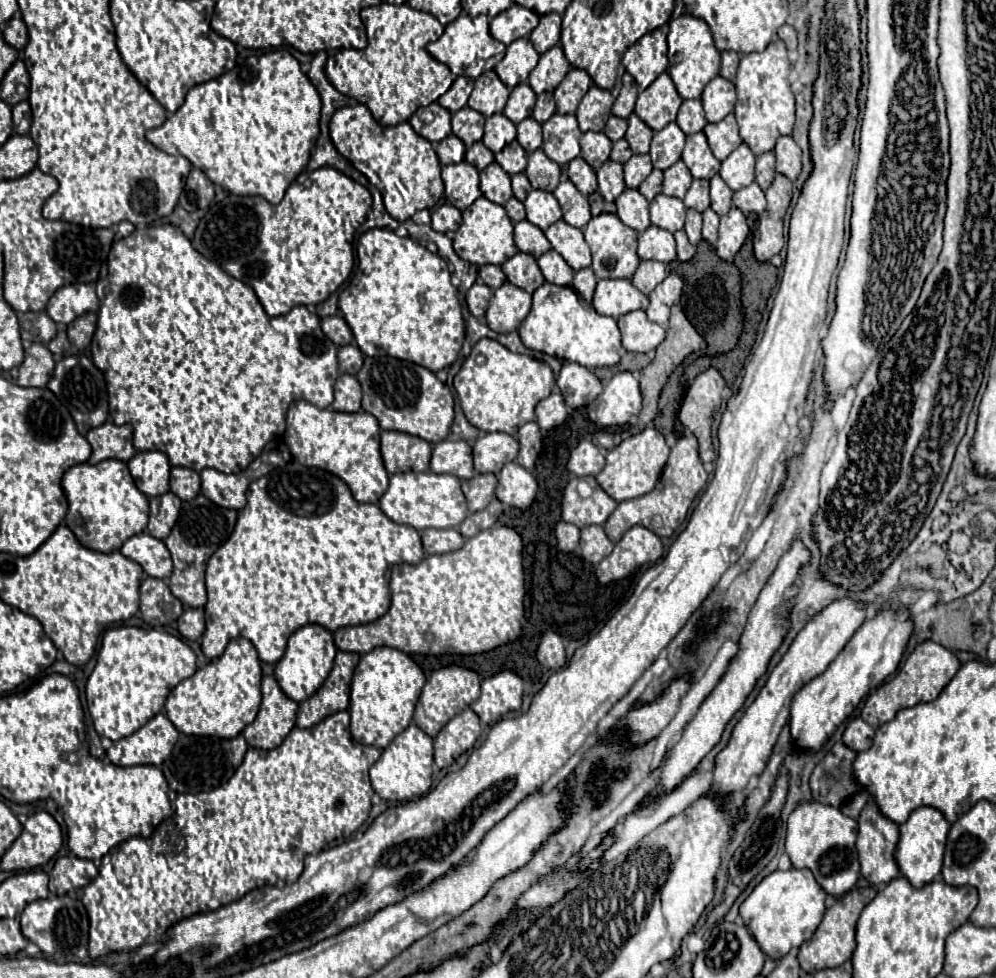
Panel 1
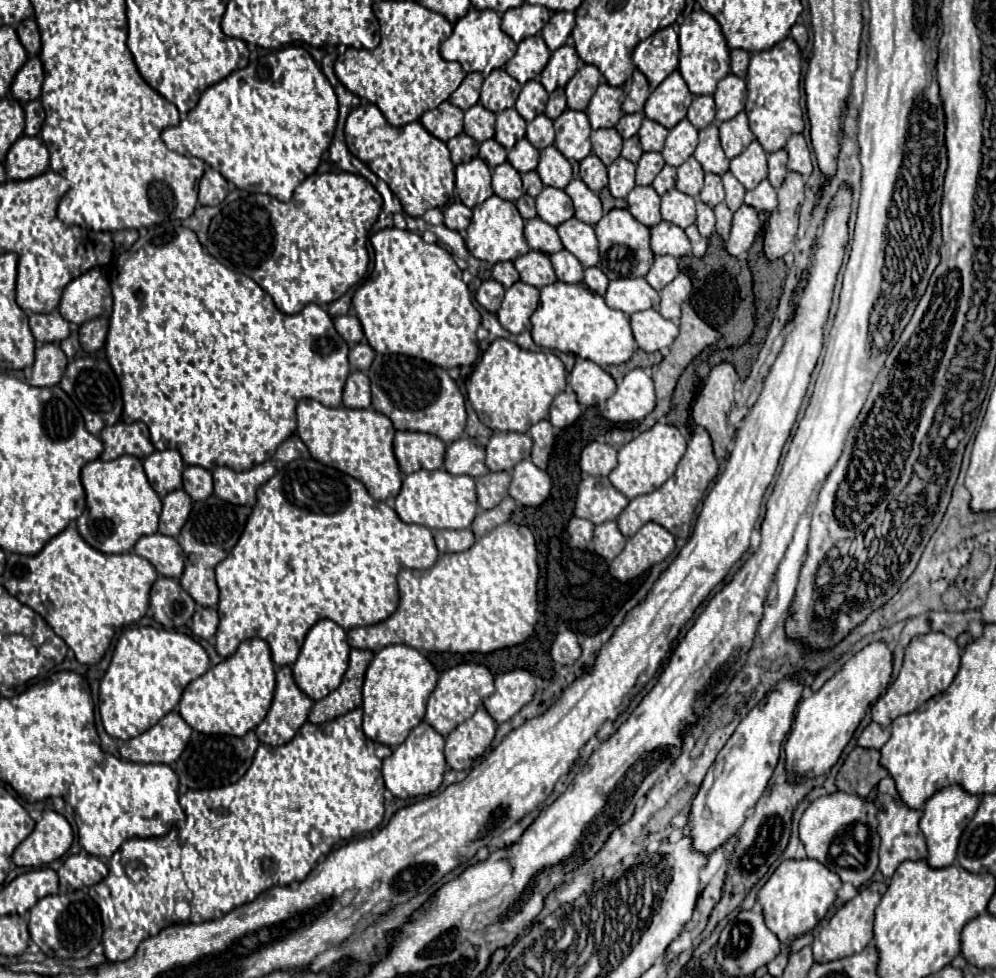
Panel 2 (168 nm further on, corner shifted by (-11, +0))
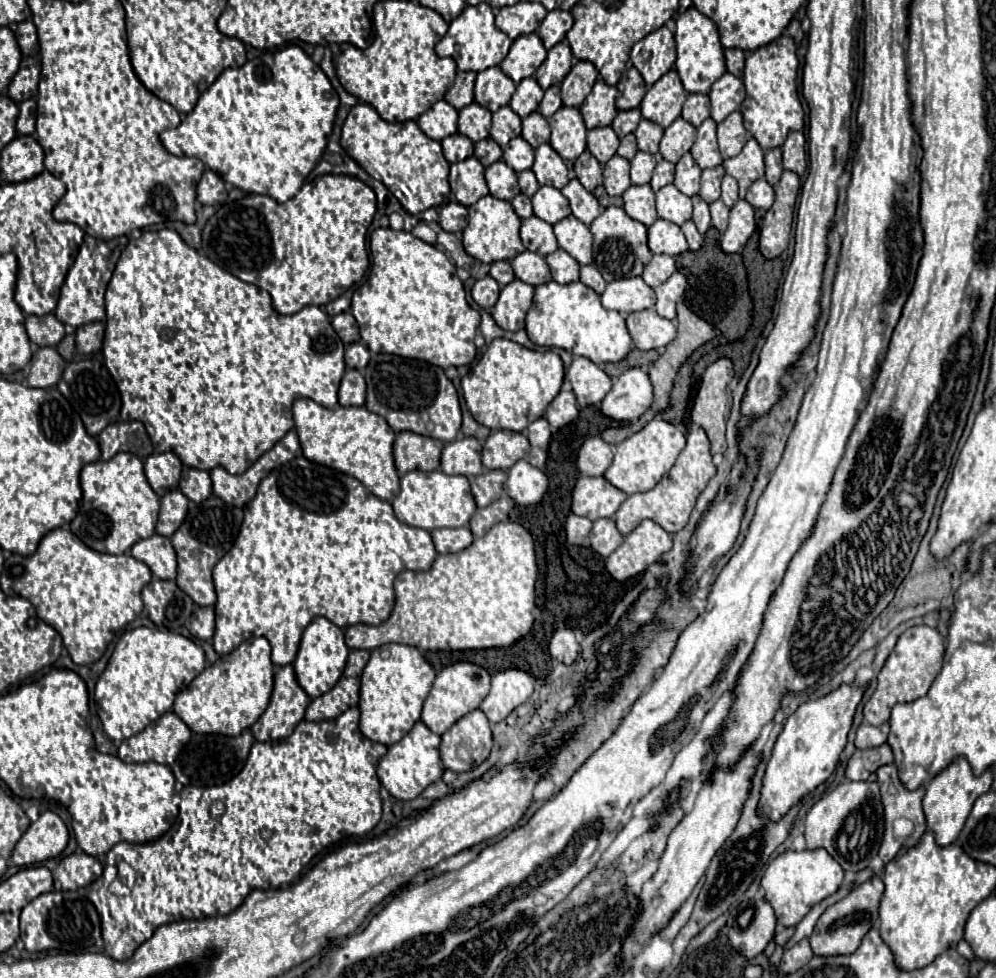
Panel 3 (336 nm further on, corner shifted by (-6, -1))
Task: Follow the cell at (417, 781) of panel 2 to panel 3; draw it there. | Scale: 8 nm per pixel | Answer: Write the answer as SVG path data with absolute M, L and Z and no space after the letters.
M417 721L415 727L395 745L389 747L385 757L377 765L377 777L381 785L397 799L415 799L423 793L425 787L435 783L443 775L443 763L439 757L441 737L427 729L423 721Z

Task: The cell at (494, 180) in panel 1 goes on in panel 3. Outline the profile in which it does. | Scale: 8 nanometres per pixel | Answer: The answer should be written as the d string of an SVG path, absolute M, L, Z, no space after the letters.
M497 161L497 163L489 165L485 169L485 179L487 179L487 187L489 187L491 195L497 199L511 201L519 193L517 173L511 167L507 167L505 161Z

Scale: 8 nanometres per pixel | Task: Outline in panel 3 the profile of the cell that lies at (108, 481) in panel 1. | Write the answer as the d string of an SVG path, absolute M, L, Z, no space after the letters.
M117 453L109 461L87 463L81 469L83 501L77 517L71 521L71 531L91 549L99 553L121 555L139 539L155 533L159 497L149 487L143 473L143 463L131 453Z

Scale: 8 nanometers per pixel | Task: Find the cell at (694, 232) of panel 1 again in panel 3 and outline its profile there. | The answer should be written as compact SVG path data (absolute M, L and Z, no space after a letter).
M695 195L693 197L693 223L697 225L699 233L705 233L711 227L711 215L709 215L709 205Z

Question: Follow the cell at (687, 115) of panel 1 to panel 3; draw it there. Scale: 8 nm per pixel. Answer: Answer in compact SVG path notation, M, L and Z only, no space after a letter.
M701 93L687 95L687 101L683 105L683 119L699 127L707 117L709 117L709 97Z

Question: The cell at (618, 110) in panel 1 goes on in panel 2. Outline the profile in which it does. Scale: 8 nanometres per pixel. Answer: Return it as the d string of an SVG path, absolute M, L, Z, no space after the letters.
M636 70L636 72L634 72L632 90L630 90L630 94L626 96L626 100L622 102L622 112L626 112L626 114L642 112L642 108L644 108L648 96L650 96L648 80L646 80L646 76L644 76L640 70Z

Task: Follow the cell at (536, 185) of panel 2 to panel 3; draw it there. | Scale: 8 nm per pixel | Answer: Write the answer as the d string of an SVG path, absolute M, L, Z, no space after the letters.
M529 169L529 171L521 171L519 173L519 187L521 191L527 195L527 197L533 197L539 189L539 183L537 183L537 177L535 173Z

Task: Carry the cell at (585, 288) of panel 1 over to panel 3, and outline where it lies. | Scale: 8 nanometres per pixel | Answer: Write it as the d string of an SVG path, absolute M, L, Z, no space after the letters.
M583 265L581 267L581 283L591 287L597 295L601 295L605 291L605 281L603 281L601 273L593 265Z

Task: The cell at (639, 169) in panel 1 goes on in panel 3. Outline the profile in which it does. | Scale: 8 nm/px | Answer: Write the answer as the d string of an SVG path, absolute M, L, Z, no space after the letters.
M639 151L639 153L631 159L631 181L633 181L635 185L649 183L655 165L657 165L657 157L655 157L655 155Z

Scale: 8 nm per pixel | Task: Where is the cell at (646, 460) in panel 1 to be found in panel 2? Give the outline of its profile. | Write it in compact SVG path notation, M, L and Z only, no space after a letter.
M656 422L650 430L642 432L638 438L634 438L618 450L618 466L610 472L608 478L616 490L620 490L624 496L632 500L640 494L648 494L660 488L676 472L676 464L680 462L684 452L686 438L680 434L680 430L672 424Z

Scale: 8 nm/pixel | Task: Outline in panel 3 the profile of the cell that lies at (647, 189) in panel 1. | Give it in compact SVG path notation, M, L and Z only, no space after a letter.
M661 159L657 163L657 167L655 167L655 171L653 171L653 179L649 183L651 189L653 191L659 191L661 187L673 183L673 175L675 175L675 165L669 163L669 161L665 161L665 159Z

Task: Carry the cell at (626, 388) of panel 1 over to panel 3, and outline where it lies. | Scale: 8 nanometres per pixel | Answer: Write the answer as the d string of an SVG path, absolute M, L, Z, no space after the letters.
M633 367L617 377L613 389L605 395L601 411L615 421L631 421L641 417L653 403L653 389L649 375Z

